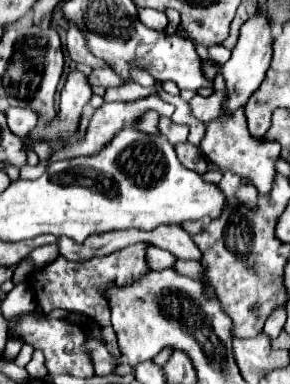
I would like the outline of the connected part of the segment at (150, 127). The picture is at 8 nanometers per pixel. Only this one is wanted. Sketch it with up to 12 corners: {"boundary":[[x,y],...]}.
{"boundary":[[145,111],[135,123],[145,133],[159,135],[157,111]]}

